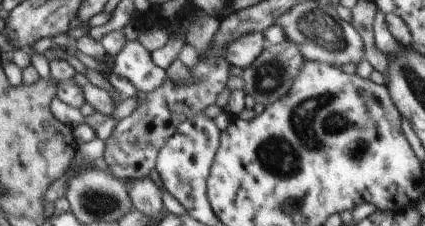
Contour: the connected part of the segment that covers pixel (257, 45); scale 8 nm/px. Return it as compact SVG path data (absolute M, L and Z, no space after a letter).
M263 33L247 34L241 40L227 46L227 52L225 52L227 56L225 58L233 66L246 69L254 66L255 62L266 51L267 46L266 36Z

